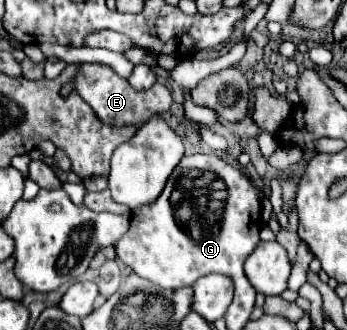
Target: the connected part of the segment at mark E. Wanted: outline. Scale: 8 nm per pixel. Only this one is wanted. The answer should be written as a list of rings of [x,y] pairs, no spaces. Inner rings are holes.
[[[83,63],[77,75],[77,81],[73,81],[75,91],[91,105],[91,109],[95,111],[95,115],[109,125],[143,125],[151,115],[155,113],[167,113],[173,99],[171,99],[171,91],[161,85],[155,83],[149,91],[135,91],[127,79],[119,77],[109,65],[101,65],[101,63]]]

